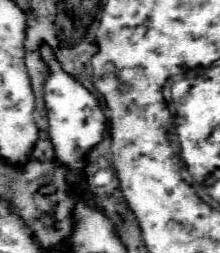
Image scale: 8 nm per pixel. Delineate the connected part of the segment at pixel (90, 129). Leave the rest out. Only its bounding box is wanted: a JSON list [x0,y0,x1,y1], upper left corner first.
[41,45,105,173]

